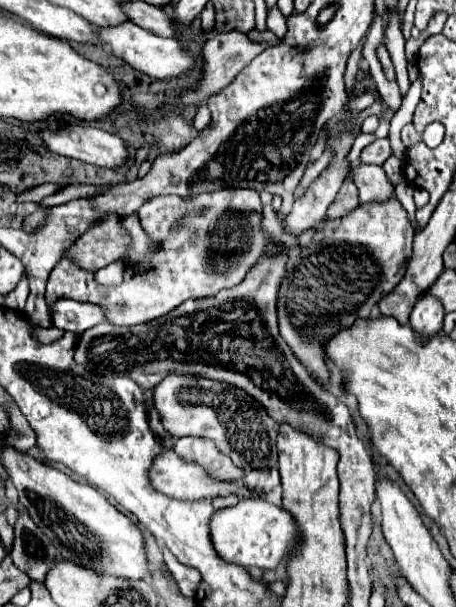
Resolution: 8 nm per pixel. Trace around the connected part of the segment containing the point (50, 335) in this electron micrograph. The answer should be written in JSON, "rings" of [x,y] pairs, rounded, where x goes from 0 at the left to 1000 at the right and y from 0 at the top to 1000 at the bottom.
{"rings":[[[86,537],[77,539],[77,555],[90,562],[90,565],[112,565],[140,552],[143,545],[123,539],[92,540]]]}

